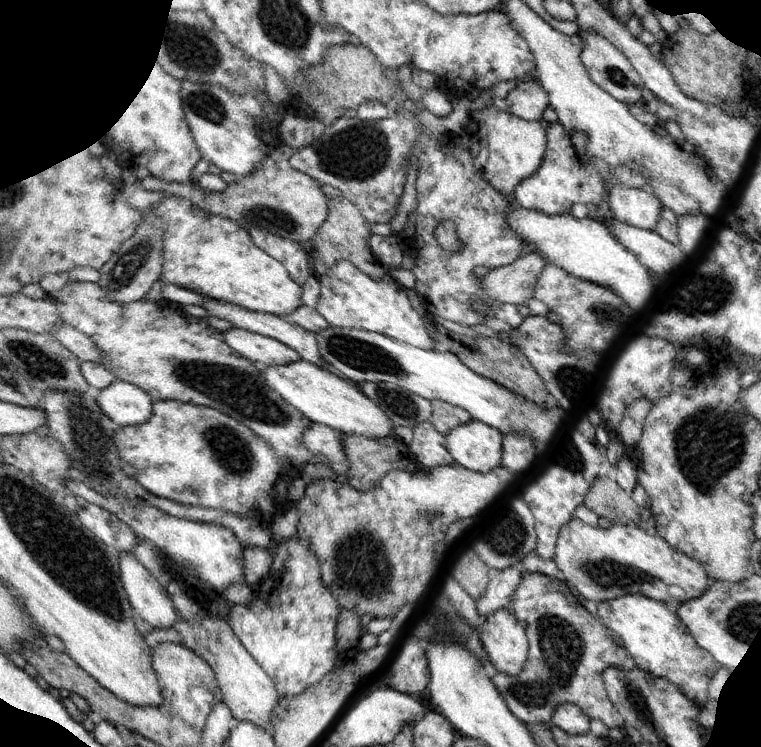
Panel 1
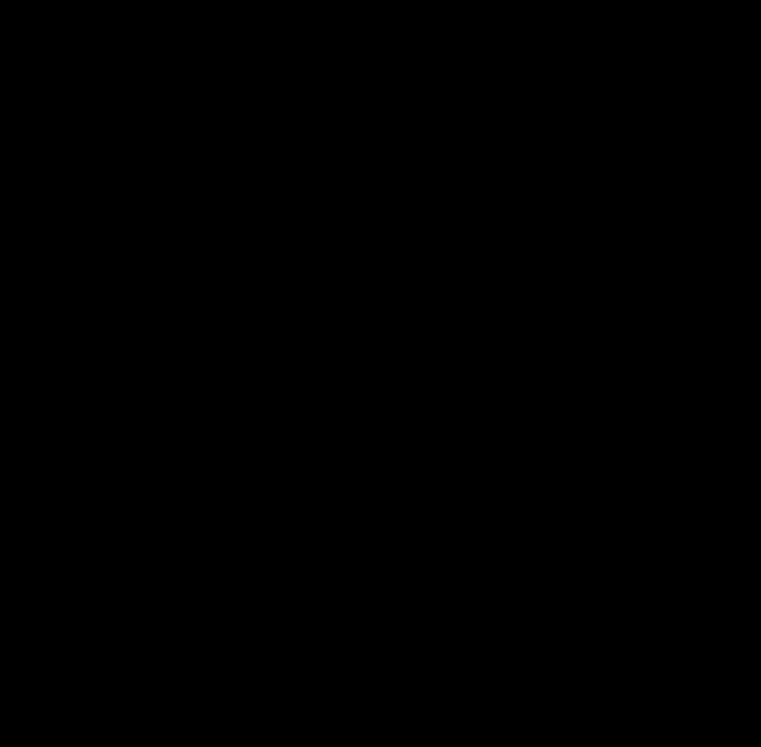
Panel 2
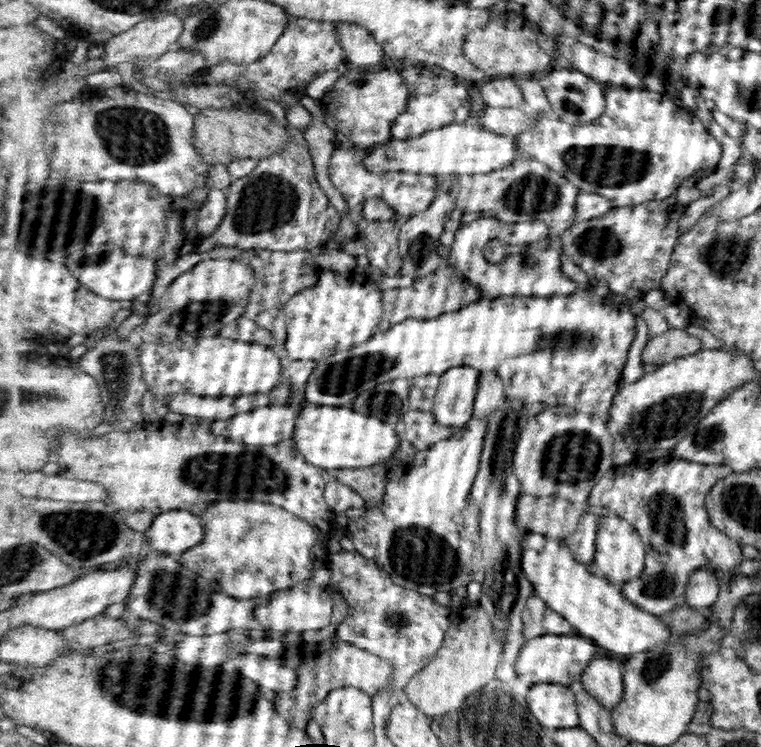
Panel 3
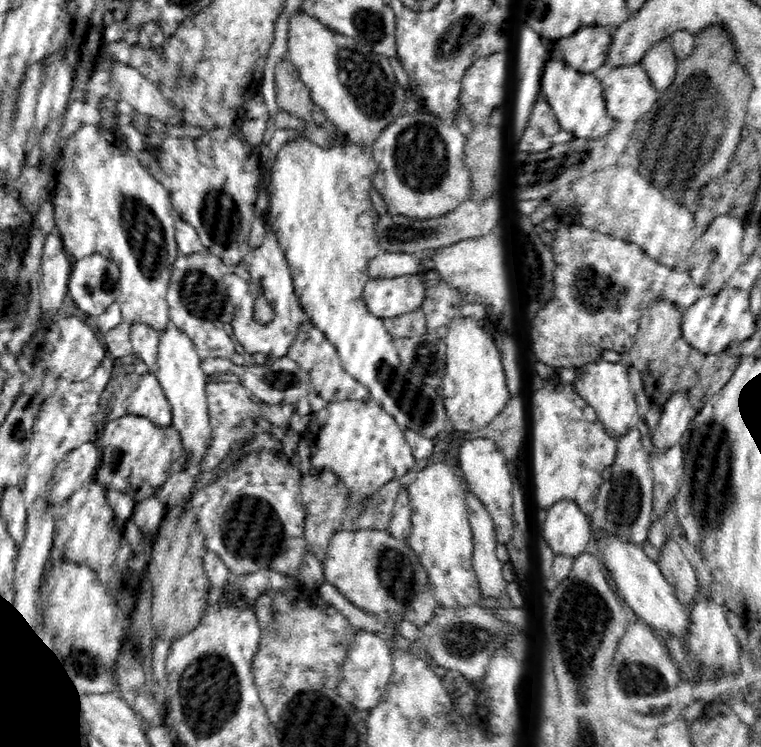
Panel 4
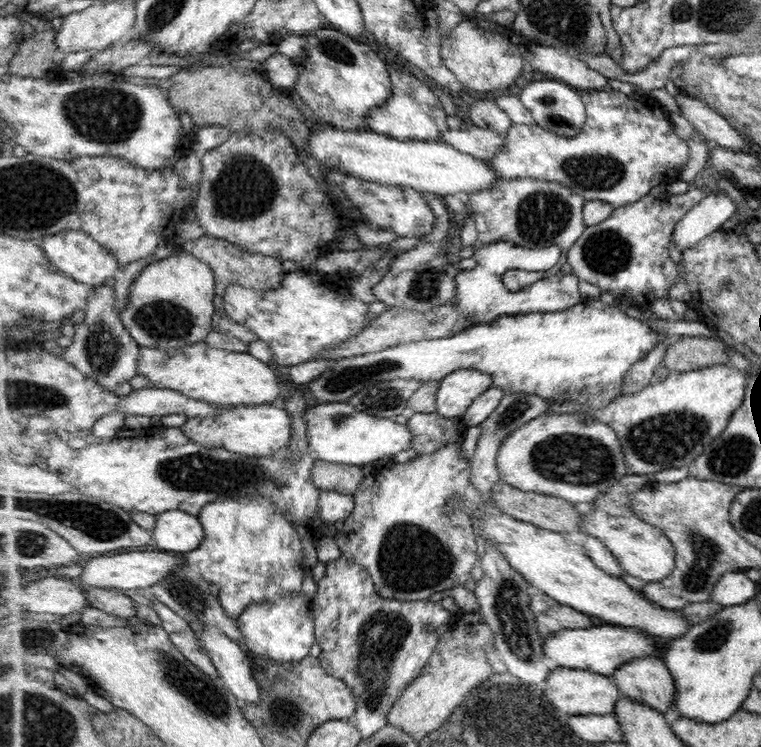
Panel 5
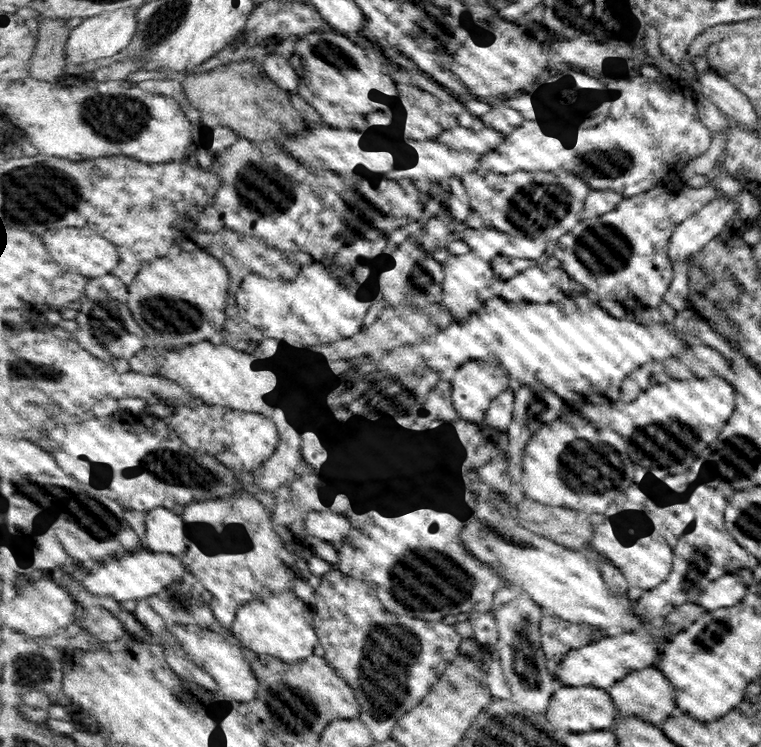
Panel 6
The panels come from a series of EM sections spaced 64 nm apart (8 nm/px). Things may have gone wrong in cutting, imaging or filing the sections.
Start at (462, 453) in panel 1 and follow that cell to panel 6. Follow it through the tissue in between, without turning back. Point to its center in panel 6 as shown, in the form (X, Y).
(475, 386)

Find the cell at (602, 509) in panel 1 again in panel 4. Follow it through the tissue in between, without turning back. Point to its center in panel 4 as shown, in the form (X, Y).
(292, 93)

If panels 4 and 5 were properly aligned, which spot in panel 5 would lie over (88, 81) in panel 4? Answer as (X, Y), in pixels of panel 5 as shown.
(730, 167)

